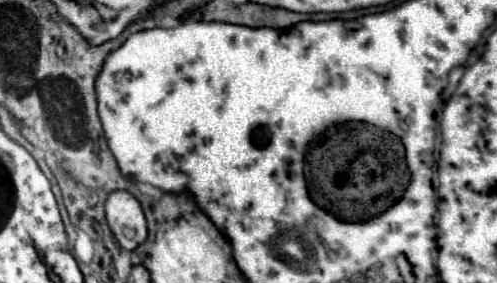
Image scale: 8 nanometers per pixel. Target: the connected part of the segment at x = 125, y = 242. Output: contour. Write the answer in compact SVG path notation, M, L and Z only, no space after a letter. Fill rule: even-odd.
M112 191L106 199L106 219L120 247L132 251L146 239L144 211L132 193Z

